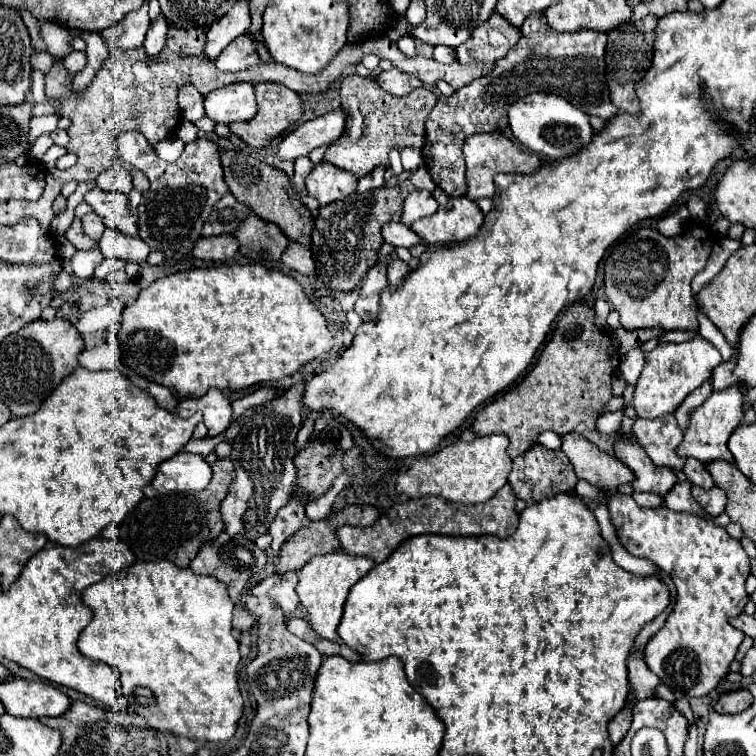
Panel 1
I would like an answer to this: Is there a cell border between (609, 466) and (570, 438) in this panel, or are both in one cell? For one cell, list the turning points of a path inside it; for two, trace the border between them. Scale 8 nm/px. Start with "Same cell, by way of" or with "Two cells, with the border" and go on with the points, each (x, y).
Same cell, by way of (585, 457)

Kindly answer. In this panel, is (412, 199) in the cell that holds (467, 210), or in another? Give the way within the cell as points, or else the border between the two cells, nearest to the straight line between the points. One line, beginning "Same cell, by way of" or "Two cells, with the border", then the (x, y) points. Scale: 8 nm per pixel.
Two cells, with the border (410, 227), (415, 221), (417, 221), (417, 219), (422, 219), (434, 215), (437, 212), (438, 203), (435, 199), (435, 196), (432, 193)

